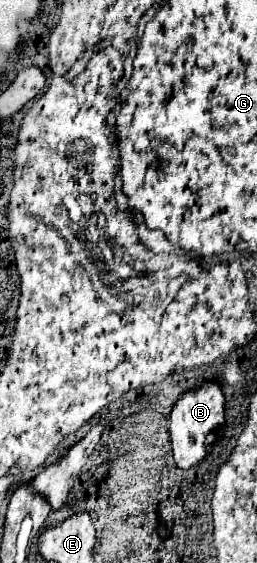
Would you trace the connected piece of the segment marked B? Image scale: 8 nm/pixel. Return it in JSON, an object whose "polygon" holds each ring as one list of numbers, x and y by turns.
{"polygon":[[208,383,196,391,184,393,172,409,172,423,170,423,172,453,174,453,176,465,180,469,198,467,206,457,206,449,204,449,206,437,210,433,218,433,222,437,224,423,226,423,226,419,224,419,224,395,222,395,218,383]]}

